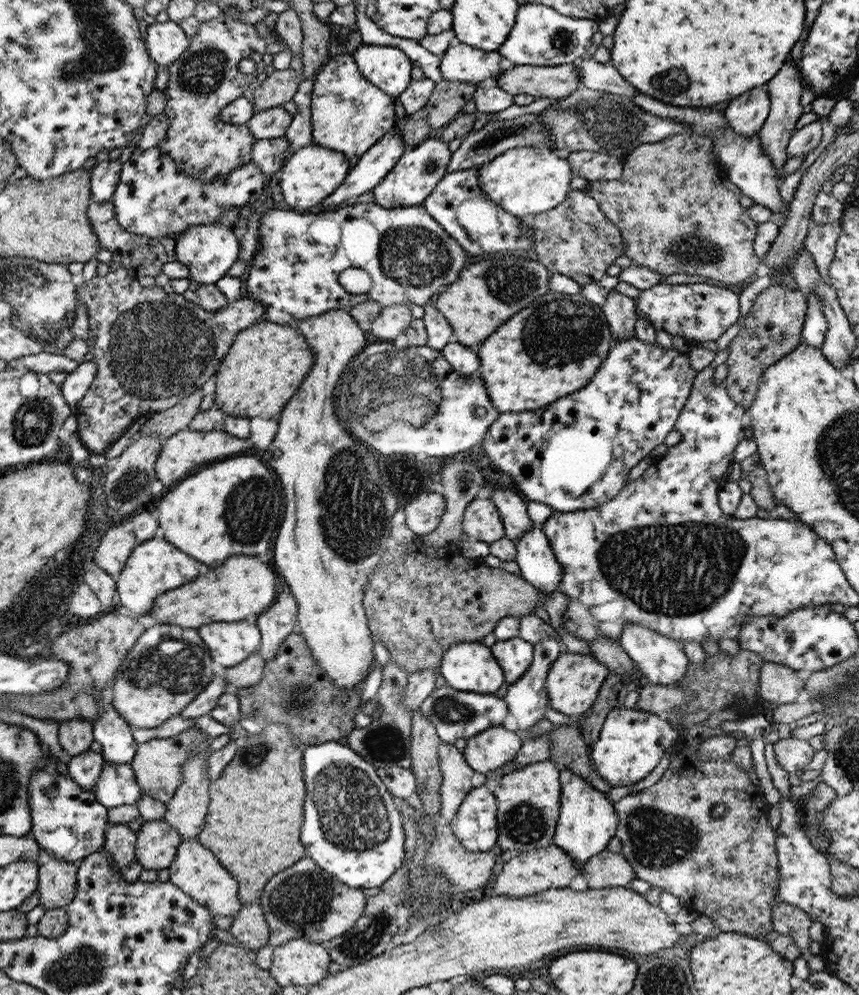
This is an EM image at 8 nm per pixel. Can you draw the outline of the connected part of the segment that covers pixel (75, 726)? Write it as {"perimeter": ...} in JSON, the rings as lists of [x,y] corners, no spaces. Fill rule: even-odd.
{"perimeter":[[[74,718],[58,725],[58,740],[64,751],[74,757],[90,749],[90,744],[94,742],[92,721]]]}

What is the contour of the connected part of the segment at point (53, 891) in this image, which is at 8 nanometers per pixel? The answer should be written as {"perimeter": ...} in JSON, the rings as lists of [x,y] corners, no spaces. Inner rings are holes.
{"perimeter":[[[51,859],[41,864],[38,884],[39,904],[47,910],[69,908],[77,894],[78,863]]]}

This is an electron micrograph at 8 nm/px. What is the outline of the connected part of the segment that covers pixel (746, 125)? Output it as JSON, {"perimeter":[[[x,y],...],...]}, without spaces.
{"perimeter":[[[754,88],[740,94],[740,98],[732,98],[723,113],[734,135],[745,140],[758,136],[768,118],[770,103],[769,92],[764,88]]]}

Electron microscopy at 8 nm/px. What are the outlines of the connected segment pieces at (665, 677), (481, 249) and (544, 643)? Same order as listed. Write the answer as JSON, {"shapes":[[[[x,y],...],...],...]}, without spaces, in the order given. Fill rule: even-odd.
{"shapes":[[[[629,622],[628,625],[625,625],[619,644],[635,663],[639,676],[652,685],[676,685],[683,680],[683,676],[686,676],[686,670],[691,664],[684,648],[676,640],[661,636],[638,625],[637,622]]],[[[478,168],[447,173],[436,184],[436,188],[430,193],[430,196],[427,196],[426,200],[423,201],[423,208],[469,255],[497,255],[499,252],[508,252],[508,250],[514,252],[514,250],[528,251],[532,249],[534,244],[533,236],[523,236],[521,233],[521,226],[526,219],[511,216],[494,202],[491,202],[480,188],[478,175]]],[[[550,639],[540,640],[539,644],[533,646],[534,655],[530,668],[513,684],[508,685],[508,690],[504,700],[508,704],[508,710],[518,723],[518,732],[525,734],[527,730],[534,726],[539,720],[545,717],[546,708],[549,706],[547,698],[546,680],[550,666],[561,656],[560,640]]]]}

